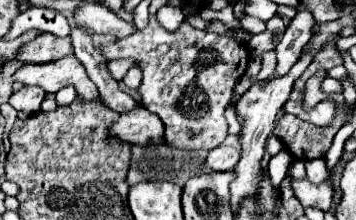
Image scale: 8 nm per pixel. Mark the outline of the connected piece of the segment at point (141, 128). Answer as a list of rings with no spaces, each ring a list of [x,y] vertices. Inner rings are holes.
[[[136,105],[132,111],[122,113],[120,119],[108,127],[108,133],[130,145],[148,145],[160,143],[164,137],[164,125],[158,115]]]

